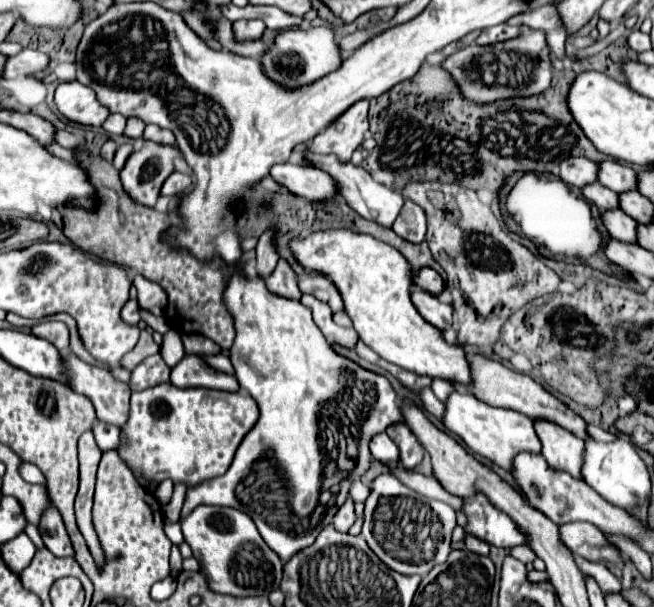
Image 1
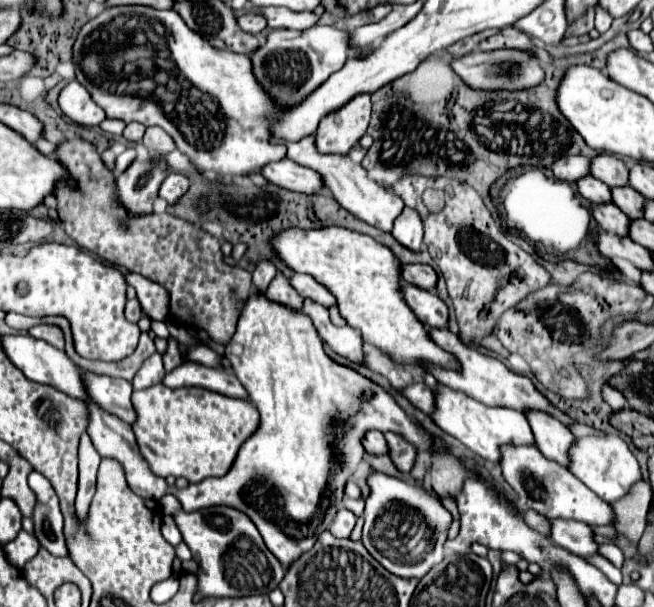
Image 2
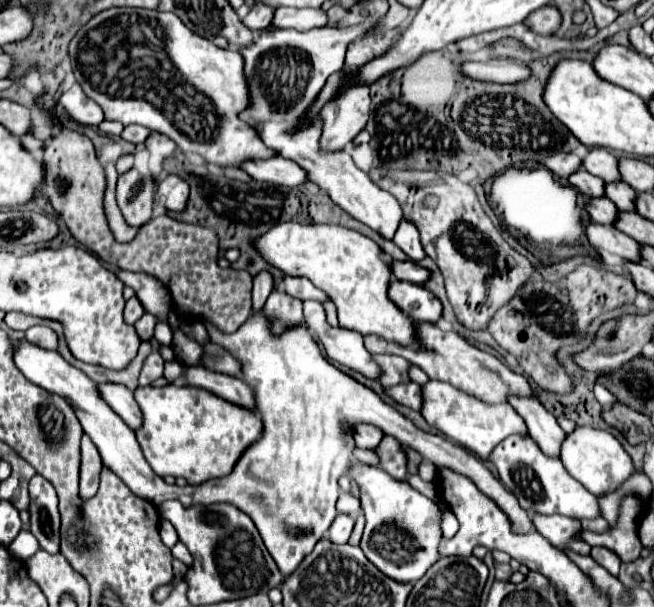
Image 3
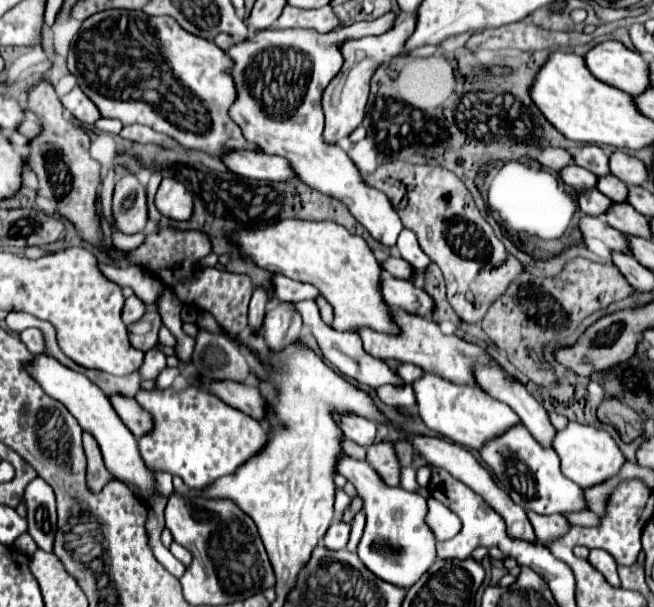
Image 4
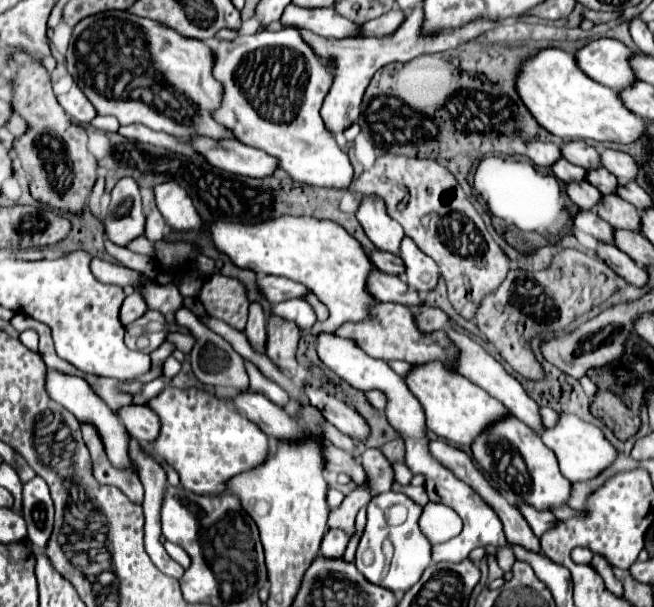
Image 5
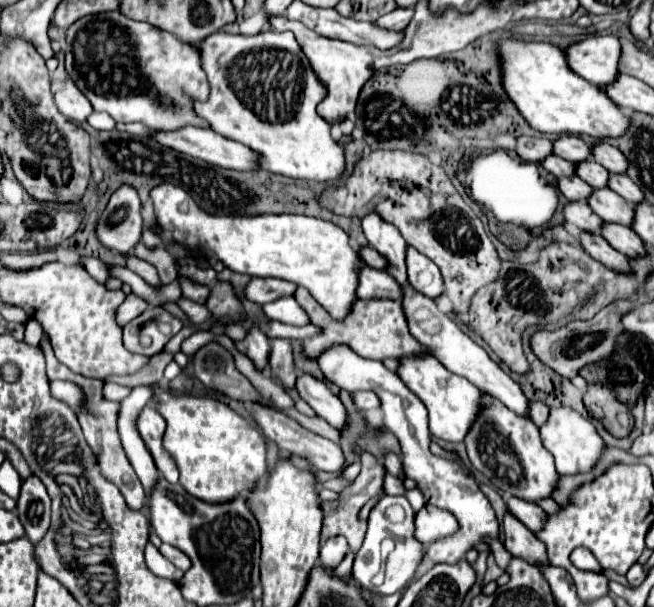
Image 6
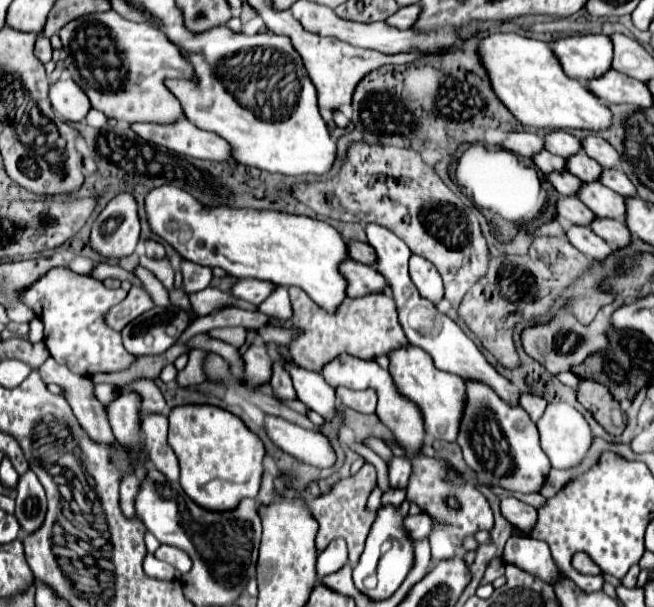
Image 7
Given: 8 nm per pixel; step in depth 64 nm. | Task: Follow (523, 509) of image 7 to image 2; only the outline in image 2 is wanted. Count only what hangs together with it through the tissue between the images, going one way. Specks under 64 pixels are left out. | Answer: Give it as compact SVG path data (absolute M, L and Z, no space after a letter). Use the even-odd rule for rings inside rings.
M562 518L550 520L550 524L552 524L550 540L554 540L554 544L560 544L562 548L582 558L598 554L600 544L594 540L594 530L588 524Z

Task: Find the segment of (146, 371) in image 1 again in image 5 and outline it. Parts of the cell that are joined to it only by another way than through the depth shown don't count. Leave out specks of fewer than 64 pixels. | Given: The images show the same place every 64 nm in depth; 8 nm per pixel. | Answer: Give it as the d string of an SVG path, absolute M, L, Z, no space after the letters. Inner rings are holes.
M164 342L162 348L156 348L154 352L150 352L150 360L152 360L152 366L154 364L164 364L164 360L170 356L170 352L174 350L174 346L170 342Z

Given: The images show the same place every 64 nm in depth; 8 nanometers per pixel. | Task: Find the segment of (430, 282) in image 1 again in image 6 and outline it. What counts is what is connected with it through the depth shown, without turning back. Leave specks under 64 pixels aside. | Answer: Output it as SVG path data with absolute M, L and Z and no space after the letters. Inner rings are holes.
M370 246L360 248L360 258L364 260L364 264L368 264L368 266L372 266L376 270L386 270L386 258L378 250L374 250Z

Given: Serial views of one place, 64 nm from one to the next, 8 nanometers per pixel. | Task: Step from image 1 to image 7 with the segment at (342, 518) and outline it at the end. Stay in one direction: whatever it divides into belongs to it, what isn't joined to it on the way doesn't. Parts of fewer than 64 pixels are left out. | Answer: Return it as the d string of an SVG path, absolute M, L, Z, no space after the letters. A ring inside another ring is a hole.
M332 540L330 546L326 546L320 556L318 556L318 564L316 570L320 576L332 574L336 570L340 570L344 564L348 562L348 548L344 540Z

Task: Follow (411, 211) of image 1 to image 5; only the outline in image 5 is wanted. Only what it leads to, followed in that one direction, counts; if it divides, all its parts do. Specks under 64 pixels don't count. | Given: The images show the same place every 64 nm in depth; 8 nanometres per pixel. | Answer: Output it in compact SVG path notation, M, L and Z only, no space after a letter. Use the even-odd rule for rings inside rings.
M410 236L402 238L400 244L400 258L406 264L406 284L414 290L428 292L436 286L438 280L438 266L432 258L428 258L418 246L410 240Z

